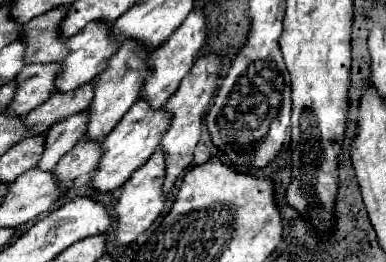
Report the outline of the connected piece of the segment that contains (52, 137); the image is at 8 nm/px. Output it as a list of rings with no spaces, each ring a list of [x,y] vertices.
[[[85,112],[73,114],[67,120],[61,120],[59,124],[55,124],[45,136],[43,154],[37,168],[43,172],[51,172],[59,162],[59,158],[65,156],[83,138],[85,126],[87,126]]]

